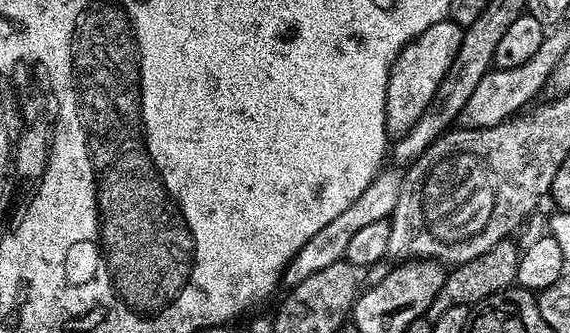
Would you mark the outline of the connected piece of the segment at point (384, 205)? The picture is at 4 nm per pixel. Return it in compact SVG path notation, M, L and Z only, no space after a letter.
M390 171L385 176L381 174L374 178L371 184L367 184L367 188L363 188L363 196L359 196L359 200L355 200L355 204L350 204L343 213L335 216L335 220L331 220L331 224L319 228L319 232L315 232L315 236L311 236L311 240L307 240L307 244L303 244L303 248L299 248L299 252L295 252L295 256L285 265L283 271L283 282L286 282L286 287L291 288L295 284L303 284L303 280L307 280L307 276L315 276L315 272L344 259L347 243L355 236L355 232L360 232L362 228L370 224L375 224L375 220L390 217L395 208L396 197L399 196L402 177L400 173Z

